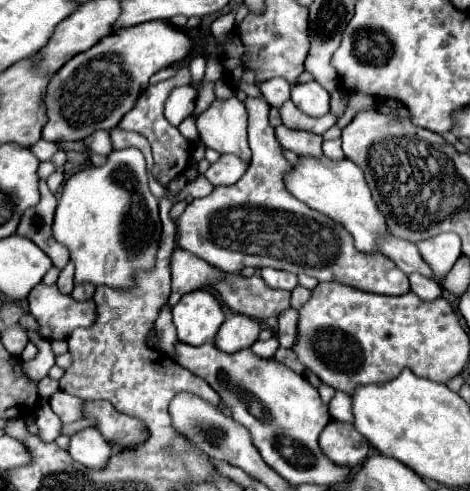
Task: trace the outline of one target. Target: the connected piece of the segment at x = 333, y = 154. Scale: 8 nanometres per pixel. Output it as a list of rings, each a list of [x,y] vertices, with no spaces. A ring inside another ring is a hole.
[[[329,140],[329,142],[323,142],[323,154],[331,160],[339,160],[339,158],[345,158],[343,156],[343,150],[341,150],[341,140]]]

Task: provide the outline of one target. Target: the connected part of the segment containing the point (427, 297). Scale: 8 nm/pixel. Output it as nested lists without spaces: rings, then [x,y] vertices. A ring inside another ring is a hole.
[[[411,274],[409,282],[411,282],[411,292],[415,292],[425,302],[433,302],[441,296],[441,286],[431,278],[425,278],[421,274]]]

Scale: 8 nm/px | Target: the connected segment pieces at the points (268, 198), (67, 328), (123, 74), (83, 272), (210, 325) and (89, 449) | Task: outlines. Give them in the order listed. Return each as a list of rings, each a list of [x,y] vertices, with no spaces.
[[[245,98],[243,104],[249,114],[249,144],[253,152],[249,170],[239,182],[215,186],[209,196],[197,198],[187,206],[177,218],[177,244],[229,274],[237,274],[245,266],[271,266],[373,294],[399,296],[409,292],[405,274],[387,256],[357,252],[351,234],[343,226],[307,208],[307,204],[287,192],[283,176],[291,170],[291,164],[285,160],[283,148],[267,122],[269,104],[263,98]]]
[[[39,282],[31,296],[27,298],[29,312],[39,322],[41,338],[67,340],[75,328],[89,328],[97,320],[93,300],[73,300],[73,296],[63,296],[55,284]]]
[[[159,20],[133,28],[121,28],[109,36],[103,36],[103,40],[73,56],[57,74],[53,74],[43,100],[47,112],[43,138],[51,142],[55,142],[53,138],[85,140],[95,130],[111,130],[135,106],[135,100],[147,86],[149,78],[157,70],[181,62],[189,50],[189,36]]]
[[[137,148],[113,150],[103,166],[75,172],[63,186],[53,236],[71,252],[75,282],[123,288],[131,284],[135,270],[149,270],[155,264],[161,220],[157,198],[147,186],[143,154]]]
[[[207,290],[189,292],[173,306],[173,324],[177,328],[177,338],[191,346],[213,342],[223,320],[223,306]]]
[[[85,428],[77,434],[73,434],[67,452],[71,454],[71,458],[75,462],[79,462],[91,470],[105,468],[113,454],[111,446],[103,440],[103,436],[97,432],[97,428]]]

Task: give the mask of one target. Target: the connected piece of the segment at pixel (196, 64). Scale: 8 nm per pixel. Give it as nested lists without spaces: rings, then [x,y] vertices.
[[[195,56],[195,58],[189,62],[189,70],[191,70],[193,82],[199,84],[199,82],[203,80],[203,72],[205,72],[205,58],[203,58],[203,56]]]

